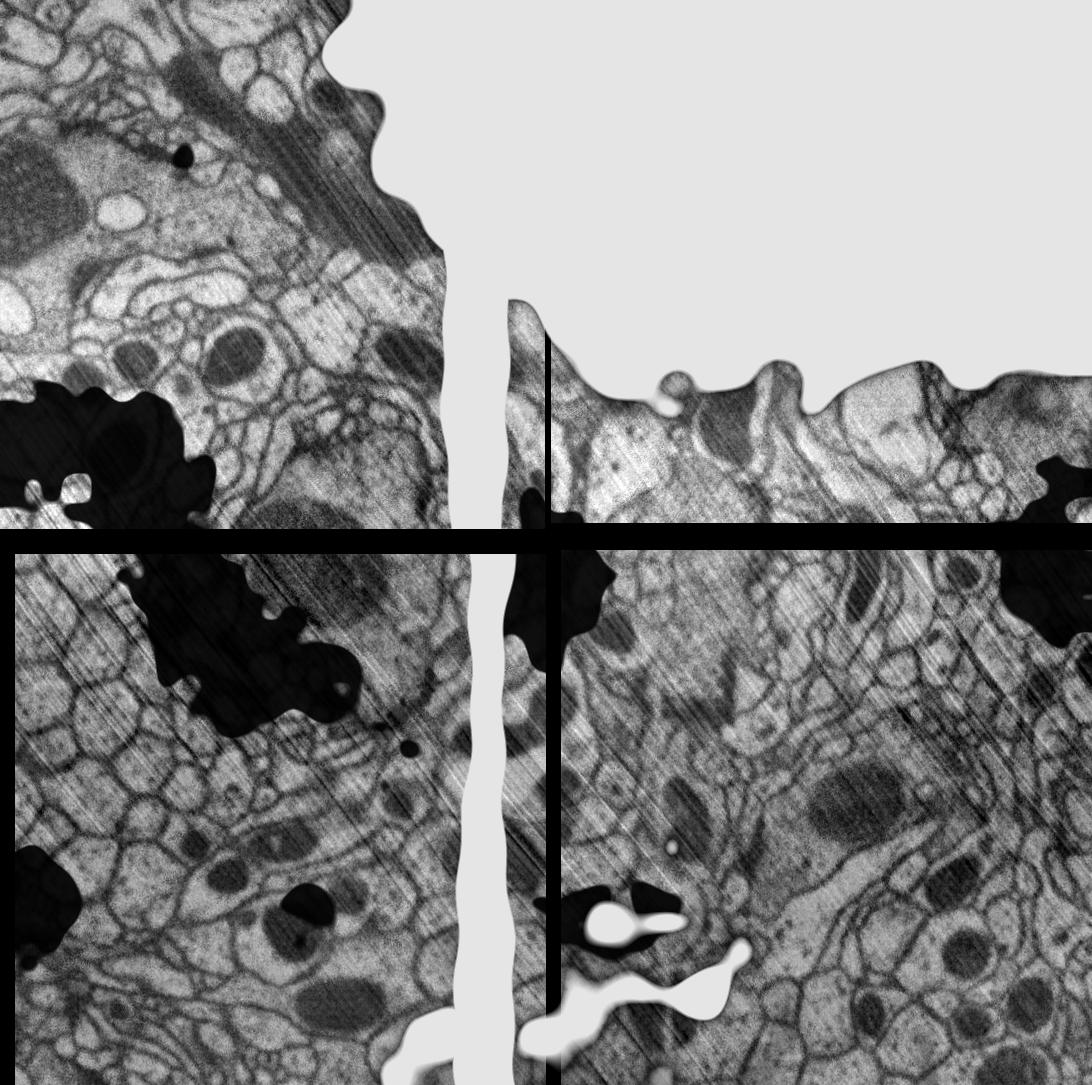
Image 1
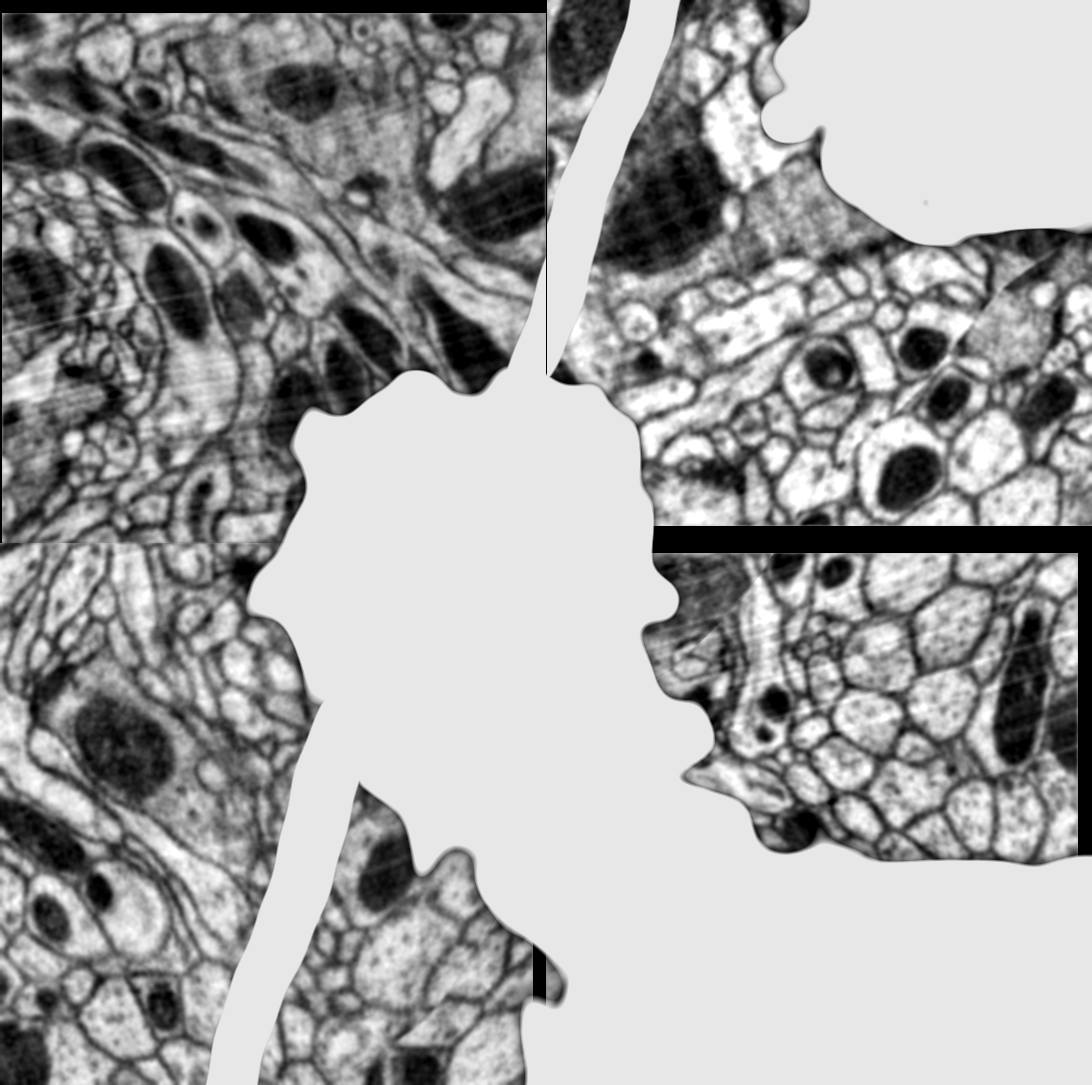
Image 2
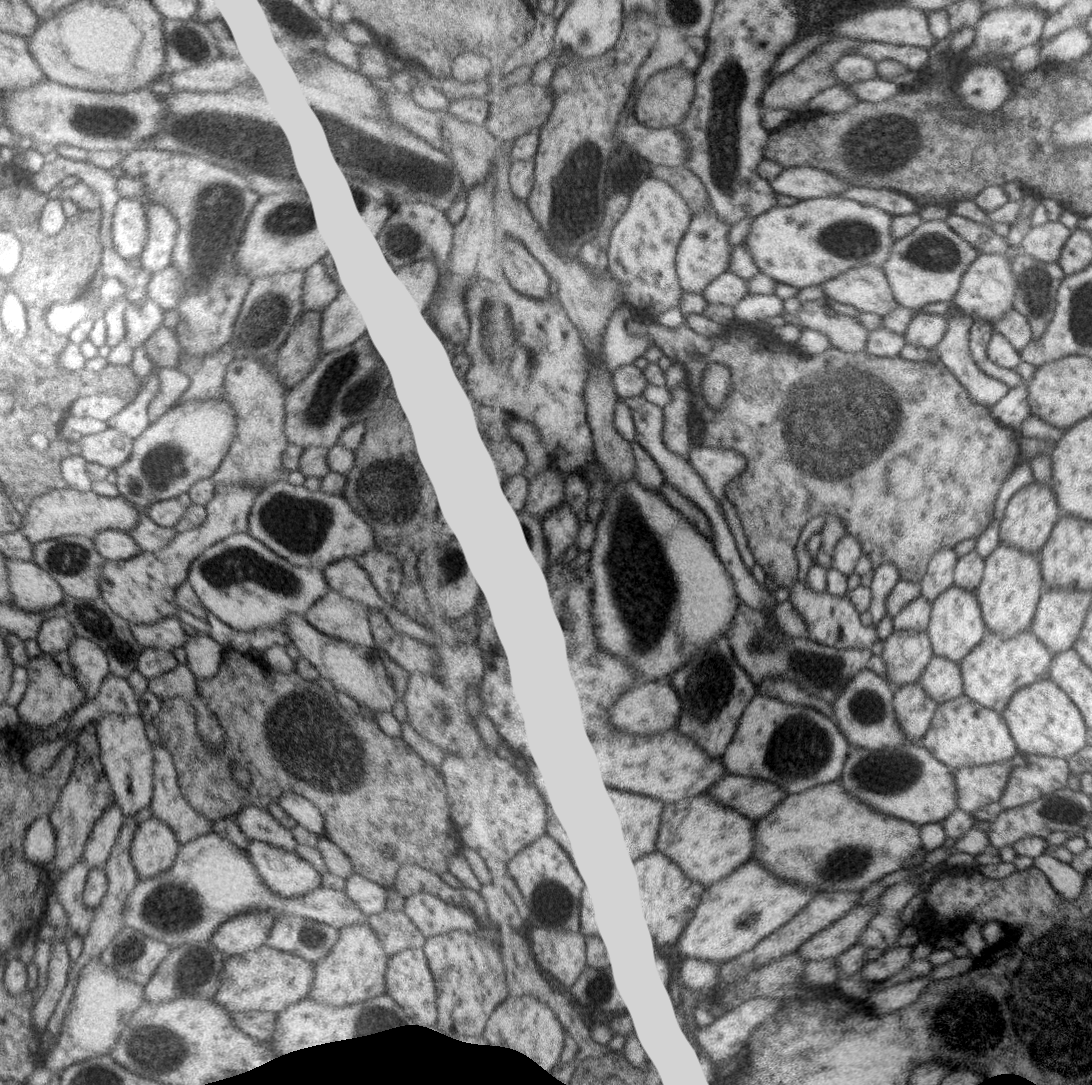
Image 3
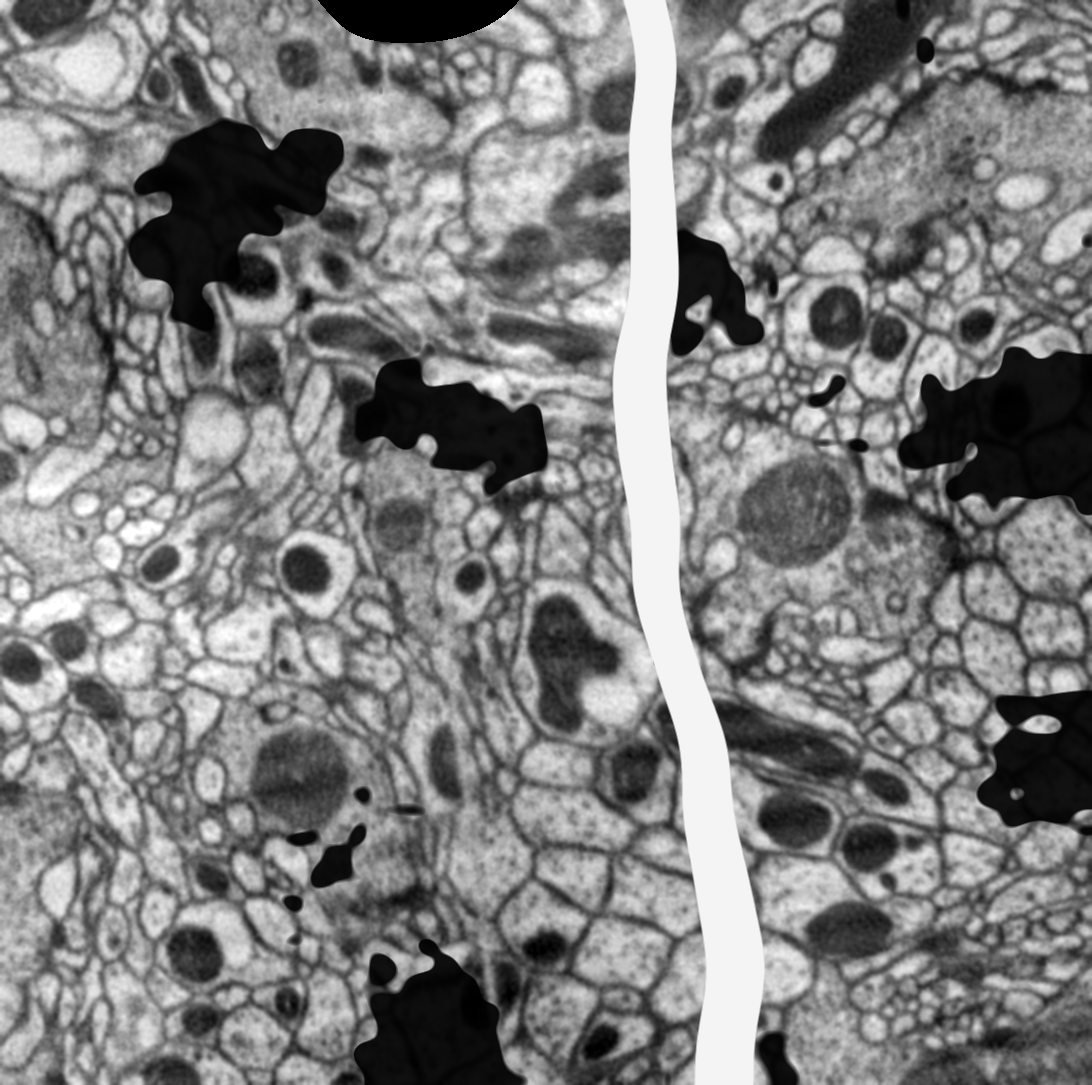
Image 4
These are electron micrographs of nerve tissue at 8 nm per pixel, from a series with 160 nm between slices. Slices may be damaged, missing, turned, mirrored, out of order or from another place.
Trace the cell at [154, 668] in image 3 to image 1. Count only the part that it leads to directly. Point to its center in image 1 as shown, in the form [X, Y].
[953, 882]

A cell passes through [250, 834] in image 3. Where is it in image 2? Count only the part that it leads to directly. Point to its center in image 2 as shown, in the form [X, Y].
[3, 723]

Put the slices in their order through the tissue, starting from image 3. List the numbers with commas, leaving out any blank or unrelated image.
3, 4, 1, 2

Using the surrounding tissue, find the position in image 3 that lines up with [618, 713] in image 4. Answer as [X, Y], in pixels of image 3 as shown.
[695, 648]

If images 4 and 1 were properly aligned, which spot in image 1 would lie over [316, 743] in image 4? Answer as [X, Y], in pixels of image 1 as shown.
[808, 788]

